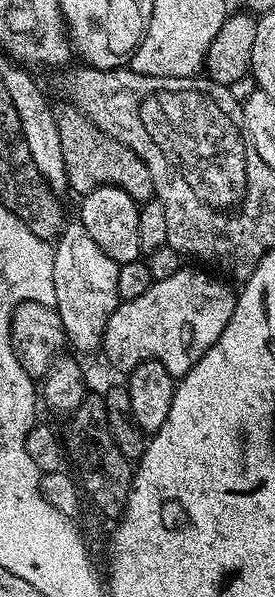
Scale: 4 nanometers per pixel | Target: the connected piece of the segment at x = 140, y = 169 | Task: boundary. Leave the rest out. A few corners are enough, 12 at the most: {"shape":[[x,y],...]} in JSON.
{"shape":[[79,107],[53,114],[68,188],[154,200],[147,163]]}

